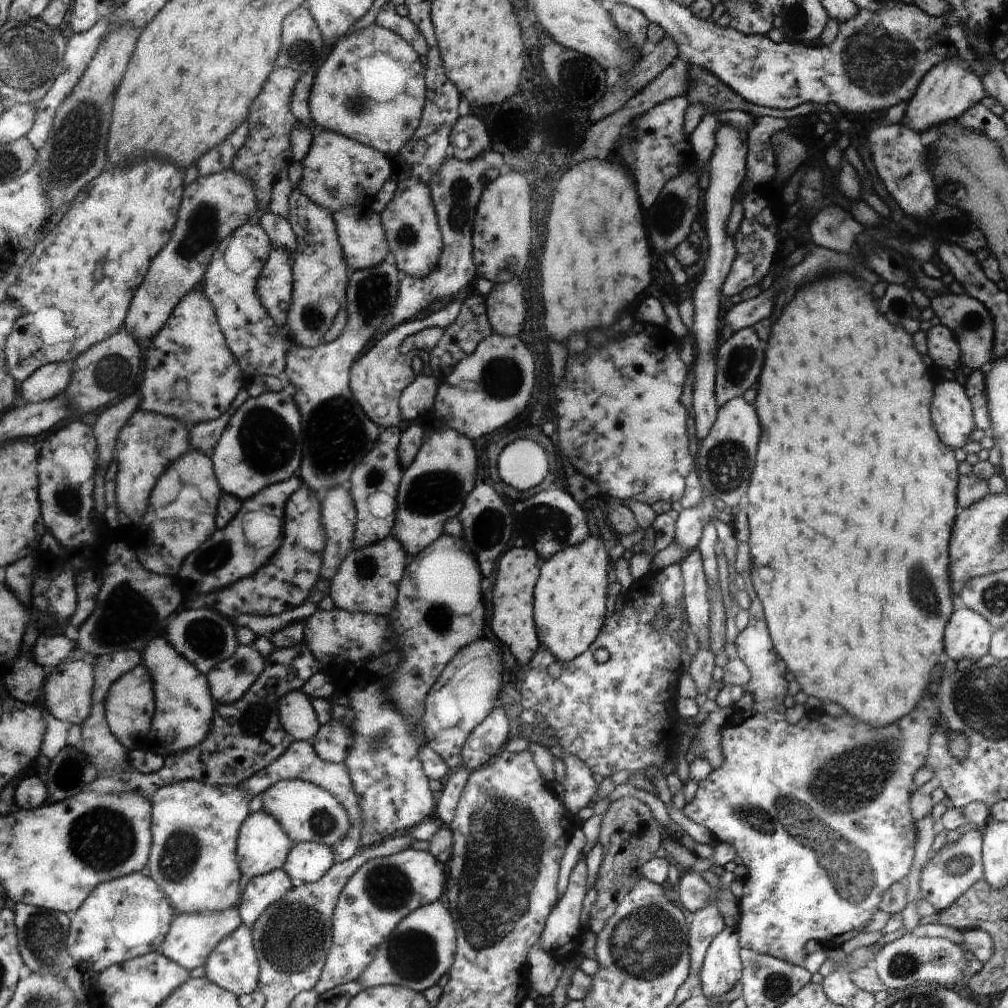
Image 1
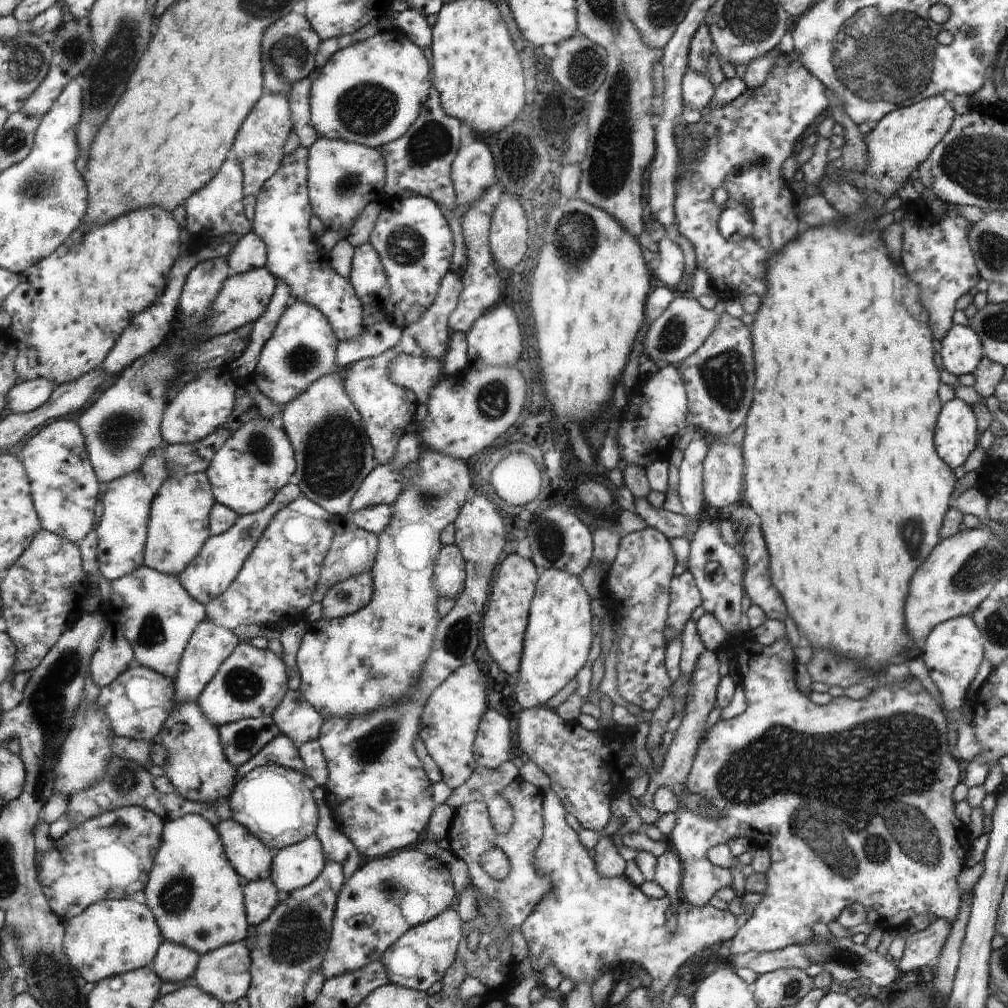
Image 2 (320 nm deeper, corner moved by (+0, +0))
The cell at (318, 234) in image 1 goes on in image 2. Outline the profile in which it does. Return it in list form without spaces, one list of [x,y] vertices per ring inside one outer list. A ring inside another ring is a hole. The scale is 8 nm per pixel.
[[[293,300],[281,314],[272,336],[262,347],[260,359],[251,380],[272,402],[285,407],[323,376],[337,372],[336,334],[320,309]]]

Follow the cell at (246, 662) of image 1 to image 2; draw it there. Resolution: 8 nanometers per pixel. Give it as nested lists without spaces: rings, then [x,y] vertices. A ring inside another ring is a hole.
[[[242,642],[208,685],[199,704],[218,728],[242,719],[272,716],[289,691],[286,673],[286,664],[281,656],[274,656],[268,649],[258,649],[250,642]]]

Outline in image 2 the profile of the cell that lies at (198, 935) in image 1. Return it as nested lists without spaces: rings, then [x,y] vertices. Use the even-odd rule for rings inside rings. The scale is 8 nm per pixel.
[[[166,940],[162,943],[161,950],[152,966],[155,971],[163,978],[164,982],[184,982],[190,976],[196,978],[202,954],[185,944],[178,944],[174,941]]]

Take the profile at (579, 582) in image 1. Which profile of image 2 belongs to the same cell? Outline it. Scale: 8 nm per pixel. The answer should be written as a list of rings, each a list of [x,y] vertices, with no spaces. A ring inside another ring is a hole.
[[[549,568],[543,570],[542,576],[536,584],[536,596],[531,600],[529,617],[524,637],[524,648],[518,678],[514,686],[514,698],[523,709],[530,707],[546,706],[546,702],[562,690],[586,664],[590,646],[592,646],[592,610],[590,610],[590,598],[584,592],[580,580],[573,574],[564,572],[562,569]]]

